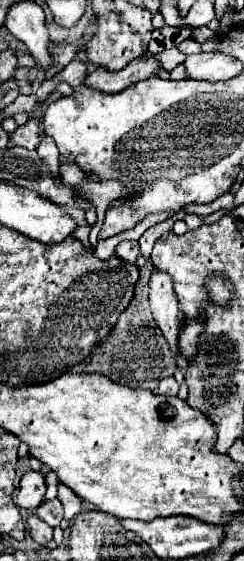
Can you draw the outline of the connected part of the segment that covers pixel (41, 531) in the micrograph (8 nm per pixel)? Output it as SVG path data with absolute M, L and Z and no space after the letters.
M36 514L28 516L28 526L30 526L30 536L38 544L46 544L52 540L52 526L48 526L44 520L40 520Z

